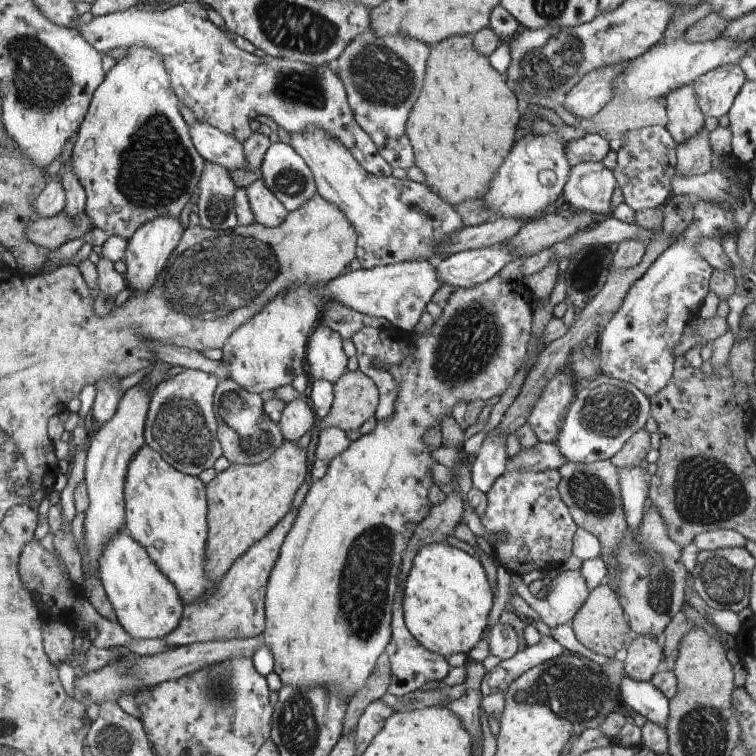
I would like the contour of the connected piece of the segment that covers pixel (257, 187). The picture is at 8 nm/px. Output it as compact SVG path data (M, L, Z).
M262 179L249 181L247 191L250 208L256 223L266 227L280 226L290 214L283 202L267 187Z

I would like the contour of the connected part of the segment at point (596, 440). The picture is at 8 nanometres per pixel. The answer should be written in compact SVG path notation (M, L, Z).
M600 374L578 389L554 444L560 447L564 458L570 462L592 464L610 459L632 434L644 428L650 416L650 400L644 392L640 392L633 384Z

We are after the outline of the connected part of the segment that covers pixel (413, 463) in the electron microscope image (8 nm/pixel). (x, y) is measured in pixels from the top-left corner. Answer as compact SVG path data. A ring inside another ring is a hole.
M493 276L488 282L470 288L459 287L449 296L447 304L442 310L442 315L434 322L432 328L420 332L420 334L412 333L412 342L408 346L411 348L411 352L407 358L398 364L400 366L392 366L392 376L396 376L397 381L400 380L399 396L395 402L395 414L390 419L377 420L376 427L372 432L362 435L356 441L351 441L350 446L342 454L331 460L323 478L311 481L304 503L298 510L299 516L284 539L278 560L267 582L267 630L263 632L262 639L268 644L268 648L274 656L273 671L278 674L283 686L292 686L292 688L326 686L328 688L336 684L336 686L340 686L339 692L344 692L344 696L351 698L375 672L376 662L378 662L378 658L382 658L380 654L391 642L391 623L394 619L394 606L398 594L403 555L406 554L408 543L415 532L415 528L427 518L426 514L430 512L430 502L426 496L428 496L428 490L432 486L430 466L436 460L430 454L433 448L428 446L423 438L430 429L440 428L445 417L453 416L454 406L458 402L464 402L464 404L476 400L485 402L486 398L502 396L508 390L512 376L516 374L516 370L524 362L526 344L530 338L530 328L532 328L530 324L532 324L532 310L528 306L528 300L522 294L512 292L508 286L508 280L504 280L501 276Z

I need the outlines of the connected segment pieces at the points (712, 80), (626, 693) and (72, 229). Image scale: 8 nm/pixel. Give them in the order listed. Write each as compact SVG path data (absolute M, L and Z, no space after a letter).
M727 64L709 70L693 82L698 108L705 117L714 116L719 119L727 115L746 81L740 65Z
M622 676L622 682L616 691L619 701L628 704L632 710L642 714L648 721L667 726L669 700L651 681L634 680Z
M62 211L52 217L35 220L28 231L28 237L34 244L54 252L63 244L83 238L94 228L96 226L92 224L85 211L78 214L76 218Z

